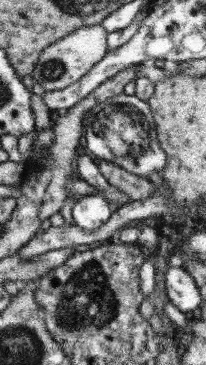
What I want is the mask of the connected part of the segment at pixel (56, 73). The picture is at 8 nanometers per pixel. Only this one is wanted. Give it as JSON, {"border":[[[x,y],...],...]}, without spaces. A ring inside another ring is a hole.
{"border":[[[100,24],[79,27],[71,31],[41,51],[37,63],[30,73],[31,77],[40,83],[45,92],[64,89],[72,85],[85,73],[88,73],[109,51],[106,38],[107,33]]]}

